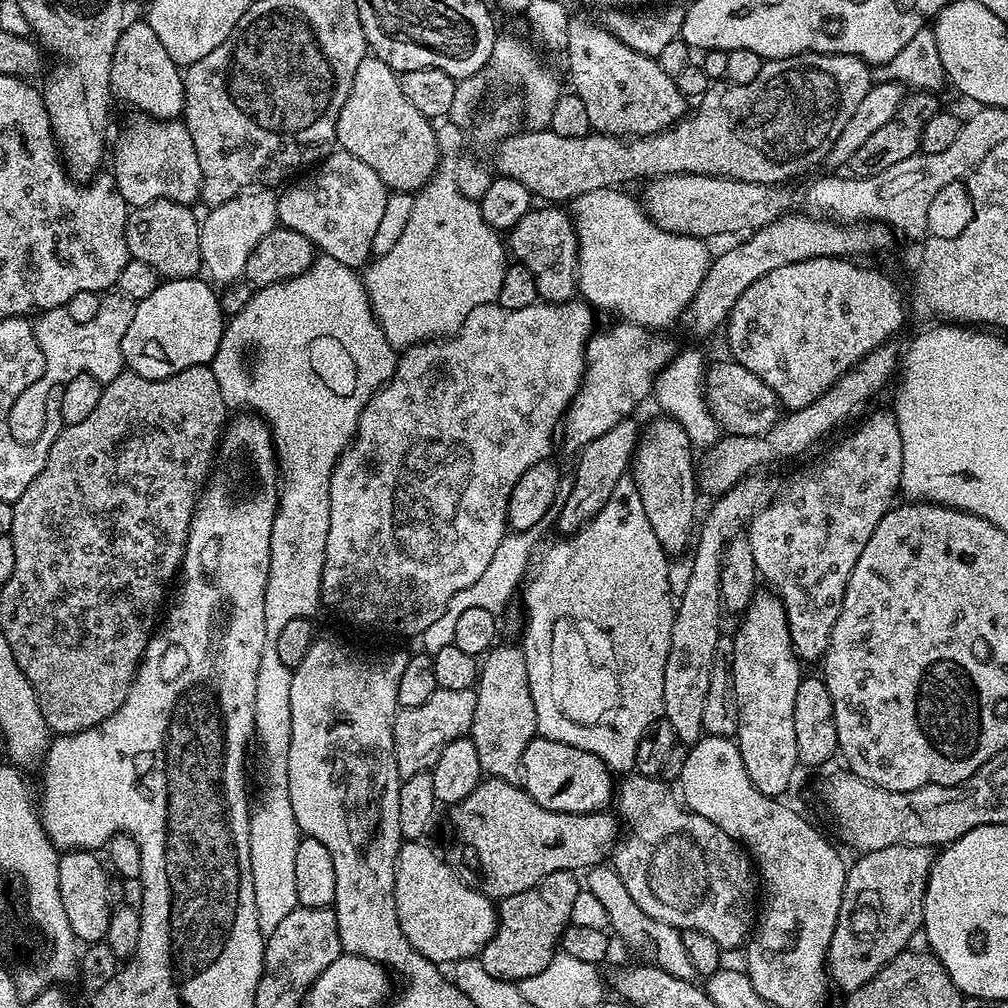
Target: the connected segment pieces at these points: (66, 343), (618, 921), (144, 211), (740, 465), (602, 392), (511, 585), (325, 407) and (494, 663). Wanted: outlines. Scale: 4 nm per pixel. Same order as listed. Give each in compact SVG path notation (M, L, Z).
M108 294L101 299L98 315L90 322L74 322L67 307L52 308L49 312L40 312L35 321L36 341L44 355L44 375L50 381L66 382L78 374L90 374L101 385L110 383L118 374L125 371L124 355L120 347L122 338L134 318L136 305L128 296Z
M607 863L598 864L594 868L587 869L586 876L588 876L586 890L590 894L594 894L594 898L598 898L598 902L602 902L608 915L608 928L611 931L616 931L634 951L641 952L645 956L645 961L661 968L666 974L683 980L695 981L697 979L698 973L694 970L694 962L690 962L690 954L686 954L681 929L642 914L638 902L634 902L634 898L630 898L630 890L626 890L615 867L609 866Z
M155 200L141 208L132 208L126 222L126 246L131 259L146 262L155 270L157 277L169 280L193 278L201 271L200 225L187 204Z
M889 342L883 344L881 348L875 348L870 354L866 354L854 365L853 368L847 368L838 379L834 382L834 386L830 386L830 390L826 390L815 400L810 402L810 406L802 406L801 408L793 408L787 414L781 415L780 419L766 434L761 436L729 436L721 435L716 443L707 449L708 452L704 456L704 465L698 468L698 484L701 489L704 488L711 494L719 494L729 492L740 480L745 476L751 476L757 471L759 464L772 464L775 460L788 460L791 456L798 456L806 451L811 444L822 439L827 432L835 430L839 424L847 422L851 416L856 416L887 384L888 379L893 379L894 373L898 368L898 352L896 356L895 343Z
M616 322L613 328L608 328L605 332L597 331L588 340L588 349L584 352L584 381L580 383L580 388L576 391L576 396L572 400L562 421L562 440L564 436L564 448L572 454L579 453L594 438L606 434L606 430L611 430L618 426L618 422L629 419L633 415L632 411L651 397L654 392L654 385L657 376L668 367L670 363L670 351L668 344L663 340L663 335L650 335L649 329L639 328L636 324L627 322Z
M539 524L532 527L530 531L509 531L505 533L502 542L498 546L497 553L493 555L493 561L490 562L490 566L486 568L485 573L478 578L478 581L474 582L474 585L460 590L455 598L449 602L447 610L443 612L441 618L438 618L433 625L426 628L420 637L420 643L423 644L425 653L433 656L443 647L453 643L454 629L458 626L458 619L463 611L470 609L470 607L479 606L497 616L503 613L502 610L509 604L516 590L519 591L531 567L532 561L530 562L530 558L536 542L544 532L543 528L544 526Z
M320 254L313 259L311 266L302 274L253 291L252 297L241 312L225 323L222 342L218 342L218 354L214 354L210 365L214 378L218 378L218 390L222 390L222 398L229 409L242 410L245 409L242 407L249 404L252 407L249 409L253 413L259 414L264 423L268 425L268 429L272 431L272 443L276 445L278 468L282 473L282 487L278 492L278 507L270 534L270 574L266 582L266 610L264 611L266 614L266 642L262 650L262 662L258 666L258 686L254 686L254 722L256 723L254 736L258 744L260 740L260 748L264 751L264 789L260 792L260 801L257 804L255 801L254 809L250 814L250 874L254 874L254 906L258 906L258 926L265 938L274 934L275 928L286 919L290 910L294 910L298 906L298 889L294 883L294 857L298 851L298 842L302 839L298 818L294 818L294 806L290 806L290 790L288 789L290 684L293 669L288 668L286 663L278 658L278 636L289 621L293 621L299 616L315 617L316 608L321 607L322 566L326 558L326 534L330 534L330 478L334 474L334 466L340 461L340 455L348 449L353 436L356 435L356 427L360 421L362 410L370 402L372 395L394 374L397 359L397 349L390 346L386 334L380 329L380 324L377 322L368 301L368 292L364 288L363 279L358 275L357 269L348 268L334 258Z
M502 644L493 647L479 665L478 679L474 685L476 705L474 706L474 722L470 739L474 742L474 750L478 750L480 770L485 777L493 776L499 780L516 782L521 779L522 754L526 754L526 746L530 746L530 742L535 740L538 735L536 711L534 710L534 698L530 692L530 682L526 674L526 658L523 647L516 645L515 648L512 644Z

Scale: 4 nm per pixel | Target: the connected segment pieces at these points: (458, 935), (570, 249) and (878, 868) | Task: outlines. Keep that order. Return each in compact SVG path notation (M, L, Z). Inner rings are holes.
M404 840L401 843L396 859L394 898L398 922L402 926L402 934L406 934L408 944L435 964L452 966L457 960L479 957L486 942L490 942L490 938L494 938L496 933L498 908L492 897L484 895L479 887L471 888L466 881L459 880L455 870L424 840Z
M540 206L510 230L510 252L536 276L537 294L549 304L564 304L578 292L576 278L576 225L560 206ZM536 212L536 213L535 213Z
M899 844L855 858L848 868L834 938L828 947L831 983L835 987L837 984L844 994L866 986L882 966L905 951L918 936L924 922L924 899L934 852L926 846Z

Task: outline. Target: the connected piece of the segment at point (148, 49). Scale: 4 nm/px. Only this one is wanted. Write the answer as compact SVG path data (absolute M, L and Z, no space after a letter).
M143 19L125 23L122 34L118 38L118 46L114 46L114 54L110 62L110 92L113 97L125 100L137 113L150 116L158 120L175 120L184 111L184 78L181 65L166 54L166 46L158 39L158 34L150 30L150 26Z

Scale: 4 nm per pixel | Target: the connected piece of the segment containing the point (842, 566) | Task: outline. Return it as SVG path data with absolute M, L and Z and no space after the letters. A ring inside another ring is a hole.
M891 411L876 412L857 432L838 441L813 472L802 473L767 508L761 508L747 525L746 539L754 554L756 571L773 584L775 595L784 603L792 645L801 661L819 661L827 650L834 622L838 622L838 614L842 610L842 598L846 594L854 562L858 562L858 554L862 554L866 542L870 542L874 526L878 526L893 507L895 496L900 492L901 478L902 434L898 434L895 415Z

